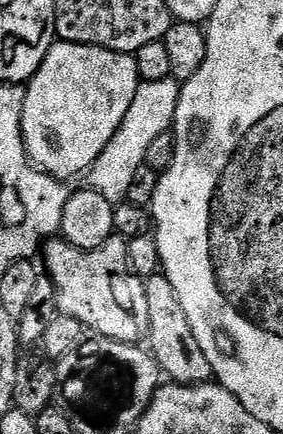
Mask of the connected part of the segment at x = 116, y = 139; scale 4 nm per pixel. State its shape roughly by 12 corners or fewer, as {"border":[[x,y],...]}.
{"border":[[180,83],[140,85],[91,165],[90,189],[127,202],[157,136],[172,129]]}

